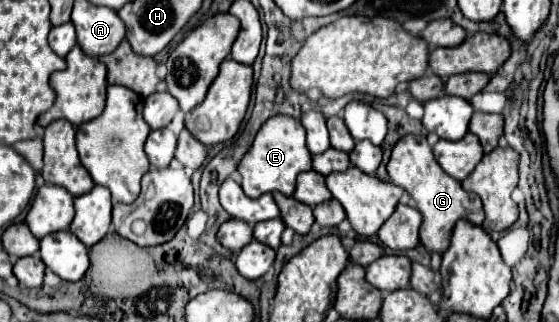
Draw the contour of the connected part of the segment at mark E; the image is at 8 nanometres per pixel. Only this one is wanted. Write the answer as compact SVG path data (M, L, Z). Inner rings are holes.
M271 117L257 133L249 153L241 159L237 171L241 175L241 187L247 197L259 197L273 193L275 189L283 195L293 195L295 179L299 173L311 169L311 153L305 145L305 127L293 117Z

